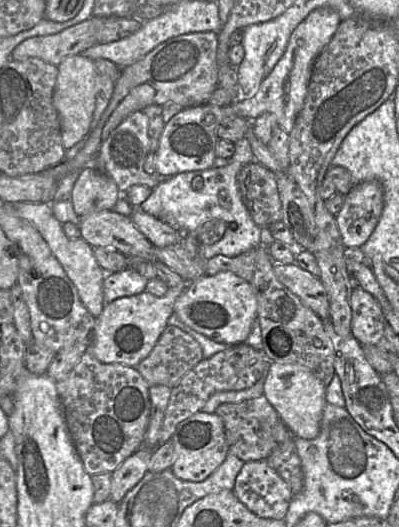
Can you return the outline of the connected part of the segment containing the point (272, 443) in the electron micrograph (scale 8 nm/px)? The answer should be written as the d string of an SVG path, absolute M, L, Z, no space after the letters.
M265 395L239 403L222 404L216 409L215 414L224 423L229 452L245 463L265 461L279 443L288 438L295 437Z

